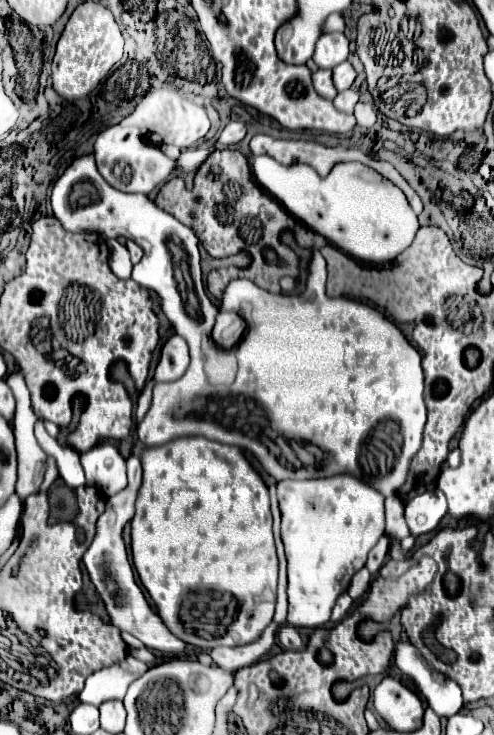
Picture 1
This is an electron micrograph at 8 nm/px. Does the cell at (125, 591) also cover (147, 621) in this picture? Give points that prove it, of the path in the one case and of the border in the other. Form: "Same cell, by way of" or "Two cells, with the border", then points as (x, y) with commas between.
Same cell, by way of (139, 622)

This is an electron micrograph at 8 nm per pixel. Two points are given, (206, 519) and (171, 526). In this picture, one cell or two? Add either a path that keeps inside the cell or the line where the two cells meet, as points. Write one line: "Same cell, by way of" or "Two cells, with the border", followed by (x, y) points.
Same cell, by way of (187, 532)

